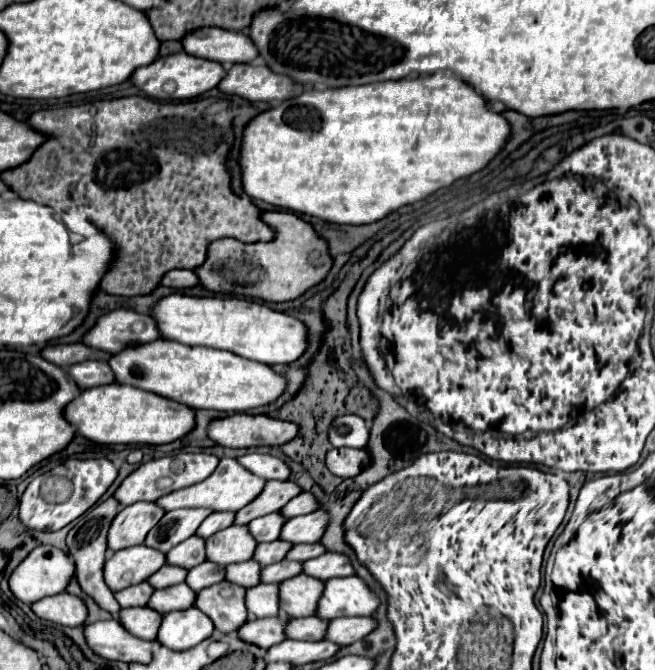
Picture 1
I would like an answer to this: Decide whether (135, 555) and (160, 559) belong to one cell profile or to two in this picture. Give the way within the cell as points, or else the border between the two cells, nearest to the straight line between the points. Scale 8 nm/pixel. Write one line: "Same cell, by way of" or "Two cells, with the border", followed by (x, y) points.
Same cell, by way of (148, 552)

